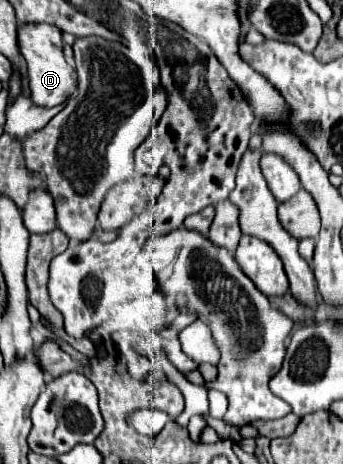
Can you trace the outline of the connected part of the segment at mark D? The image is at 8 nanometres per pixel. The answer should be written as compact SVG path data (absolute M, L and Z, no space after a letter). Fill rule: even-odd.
M44 22L20 24L18 26L18 46L20 46L22 58L26 60L30 98L36 106L44 106L44 108L58 106L76 92L76 80L72 78L74 70L64 60L62 32L56 26L44 24Z

